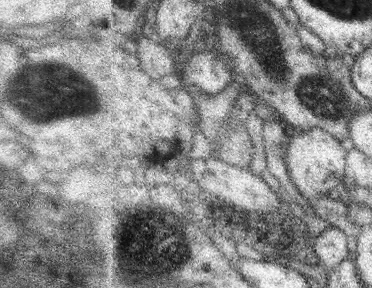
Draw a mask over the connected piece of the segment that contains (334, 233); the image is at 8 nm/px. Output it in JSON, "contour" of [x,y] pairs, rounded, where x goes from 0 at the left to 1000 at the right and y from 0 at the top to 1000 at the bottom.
{"contour":[[[914,792],[879,795],[852,830],[839,833],[833,861],[860,899],[860,920],[876,927],[882,941],[892,941],[946,889],[941,830]]]}

